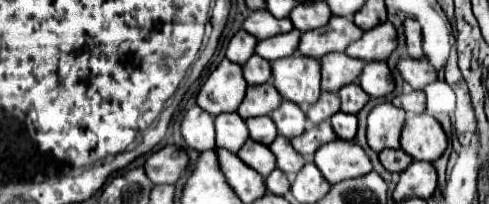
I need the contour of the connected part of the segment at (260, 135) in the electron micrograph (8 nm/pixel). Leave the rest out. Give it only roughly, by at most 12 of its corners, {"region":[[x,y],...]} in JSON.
{"region":[[269,116],[245,120],[249,136],[269,146],[277,128]]}

